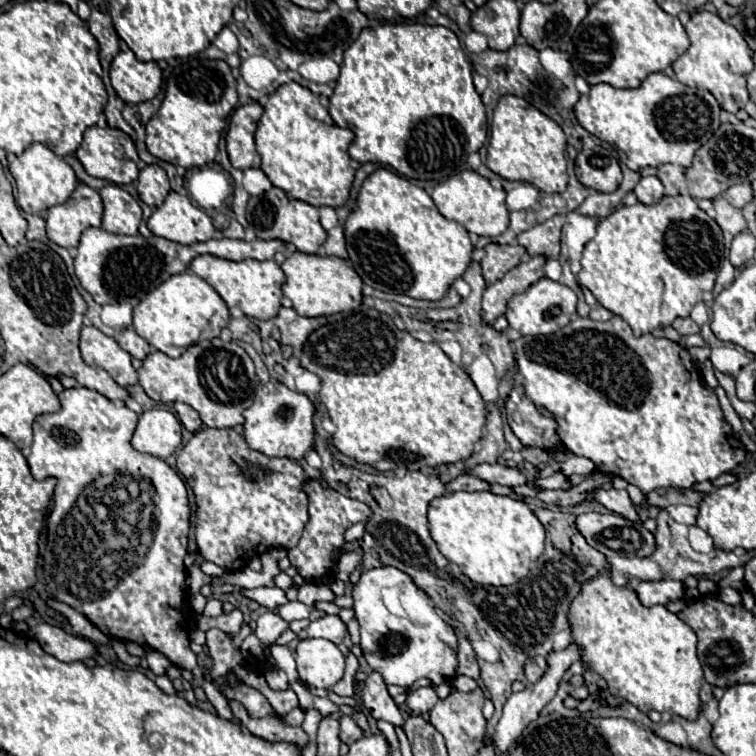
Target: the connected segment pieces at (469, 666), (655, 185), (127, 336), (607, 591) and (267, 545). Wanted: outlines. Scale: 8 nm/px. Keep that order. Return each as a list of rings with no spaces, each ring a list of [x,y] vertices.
[[[458,639],[458,673],[460,675],[468,675],[472,679],[480,679],[480,667],[476,661],[476,653],[472,649],[472,645],[468,643],[468,639]]]
[[[640,177],[638,185],[634,187],[634,193],[640,203],[654,205],[664,197],[664,185],[658,177]]]
[[[124,329],[116,333],[116,341],[124,351],[128,351],[136,359],[144,359],[150,353],[150,345],[134,329]]]
[[[600,573],[592,581],[584,583],[580,597],[568,607],[568,623],[572,631],[572,641],[580,645],[580,661],[590,667],[590,671],[602,675],[608,683],[608,691],[614,697],[620,697],[632,703],[638,711],[658,711],[680,715],[684,719],[696,719],[700,713],[700,685],[702,685],[702,667],[696,657],[696,633],[676,615],[670,613],[664,605],[644,607],[636,597],[636,591],[630,587],[618,587],[612,583],[610,573]]]
[[[200,429],[182,447],[176,459],[178,471],[192,487],[196,497],[196,545],[204,559],[224,567],[226,571],[238,571],[246,567],[254,557],[260,557],[268,549],[292,549],[302,535],[308,521],[308,495],[302,491],[306,481],[304,469],[298,461],[288,457],[264,457],[248,447],[244,437],[234,429]]]

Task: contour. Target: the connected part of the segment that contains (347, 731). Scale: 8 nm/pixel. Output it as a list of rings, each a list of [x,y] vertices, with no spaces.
[[[342,715],[338,721],[340,721],[340,739],[342,739],[342,743],[352,745],[352,743],[358,741],[360,737],[364,737],[364,731],[356,725],[356,721],[354,721],[352,717]]]

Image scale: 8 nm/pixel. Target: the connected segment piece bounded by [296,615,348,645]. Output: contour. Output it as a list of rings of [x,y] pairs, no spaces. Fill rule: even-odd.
[[[324,615],[316,621],[312,621],[306,629],[302,629],[296,637],[300,639],[310,639],[310,637],[322,637],[328,639],[336,645],[340,645],[340,641],[344,639],[344,635],[348,633],[346,623],[338,617],[338,615]]]

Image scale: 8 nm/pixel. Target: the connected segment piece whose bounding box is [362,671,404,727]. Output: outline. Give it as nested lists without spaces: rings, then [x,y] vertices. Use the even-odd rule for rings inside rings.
[[[370,673],[362,687],[362,703],[374,719],[384,719],[396,727],[404,727],[404,717],[394,699],[386,691],[386,683],[380,673]]]

